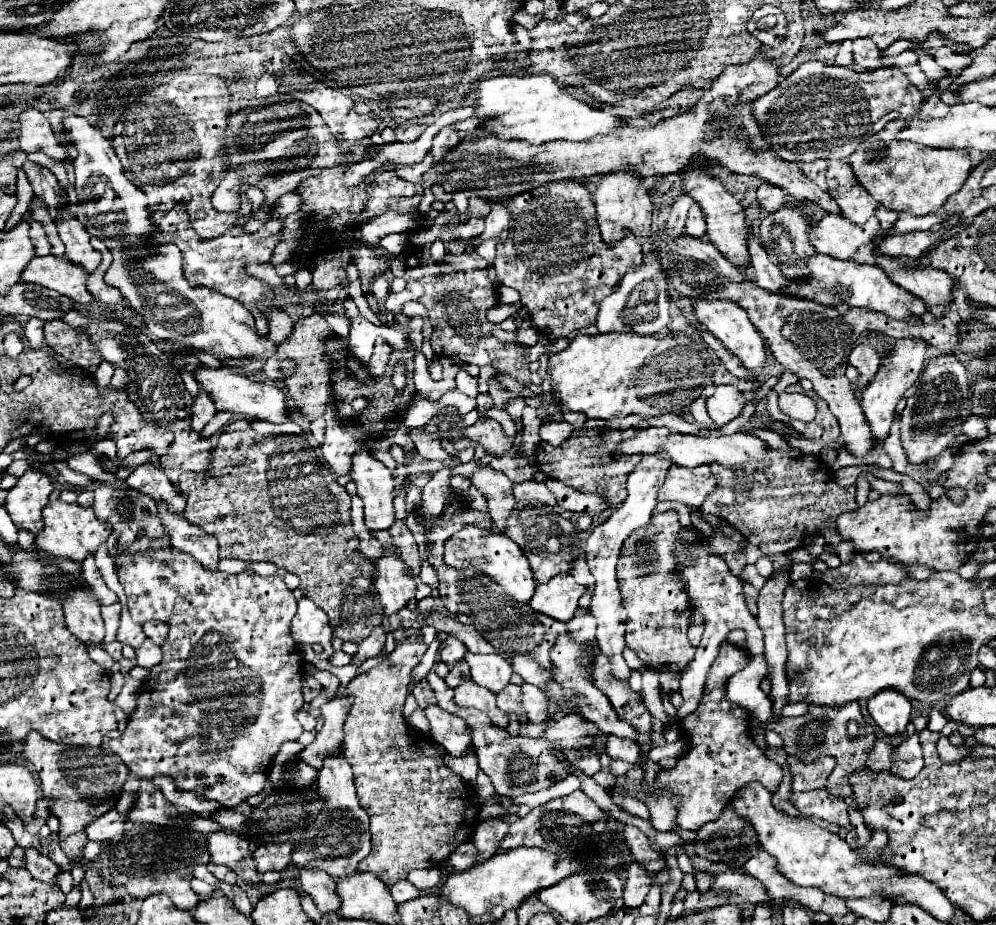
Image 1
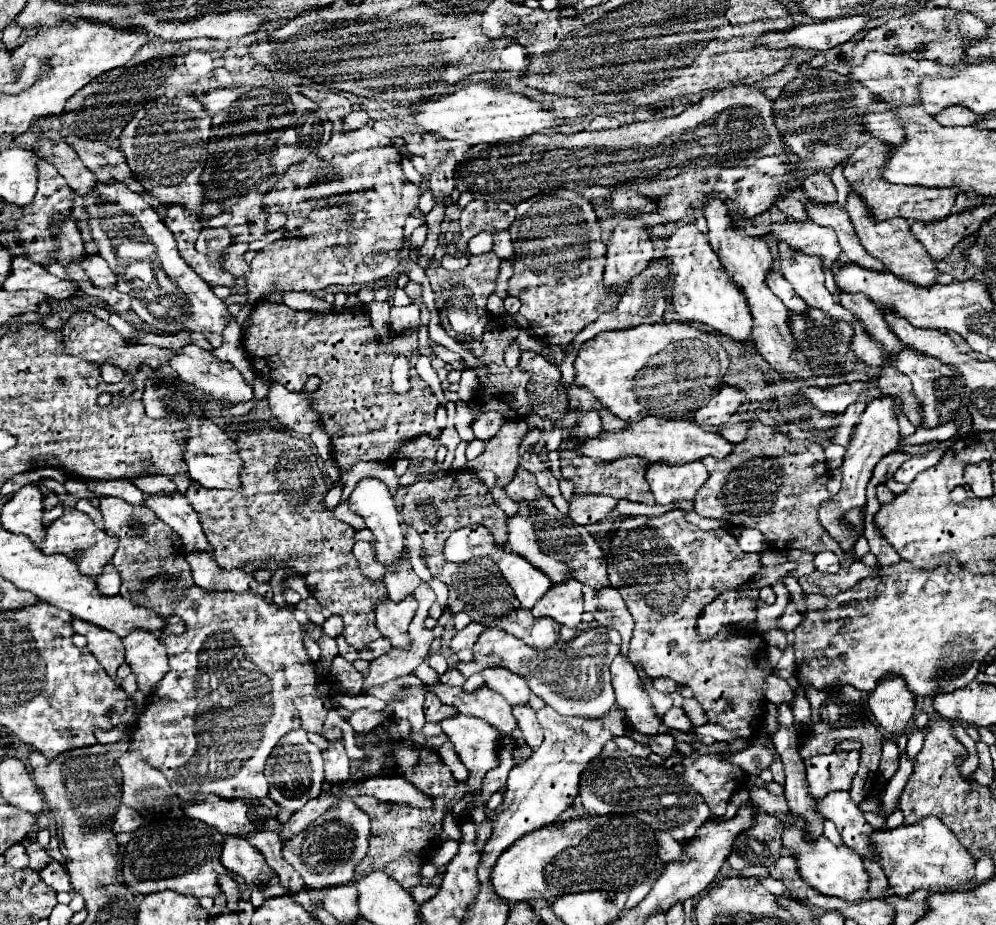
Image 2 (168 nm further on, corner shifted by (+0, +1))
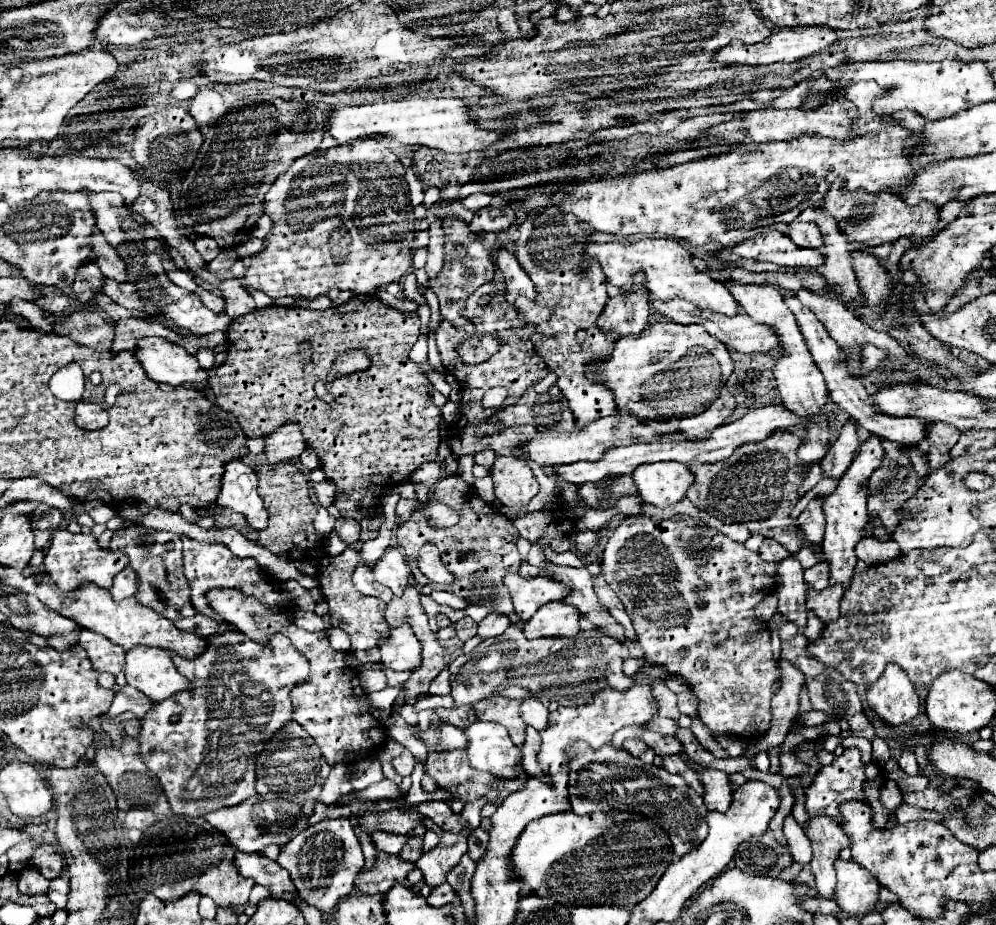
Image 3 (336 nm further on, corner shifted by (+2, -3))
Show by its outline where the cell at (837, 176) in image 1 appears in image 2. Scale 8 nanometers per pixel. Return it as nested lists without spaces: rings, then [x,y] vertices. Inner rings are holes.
[[[849,193],[849,199],[847,199],[847,213],[853,221],[853,227],[863,243],[863,247],[877,259],[881,259],[883,265],[887,265],[887,269],[901,277],[901,279],[907,279],[911,283],[919,283],[921,287],[923,285],[933,285],[939,271],[935,269],[935,261],[927,255],[925,247],[913,237],[913,233],[909,231],[909,223],[905,219],[889,219],[889,221],[883,221],[883,223],[875,223],[869,215],[867,215],[867,209],[863,207],[863,201],[859,199],[859,195],[851,195]]]

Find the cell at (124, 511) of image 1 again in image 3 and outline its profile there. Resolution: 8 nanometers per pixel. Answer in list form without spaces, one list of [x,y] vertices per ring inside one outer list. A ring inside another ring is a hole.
[[[125,525],[113,533],[109,545],[113,545],[113,549],[121,549],[129,557],[129,567],[137,573],[139,581],[135,599],[141,605],[151,607],[153,611],[171,621],[195,615],[195,609],[189,603],[189,583],[183,575],[179,535],[167,531],[155,531],[143,525]]]

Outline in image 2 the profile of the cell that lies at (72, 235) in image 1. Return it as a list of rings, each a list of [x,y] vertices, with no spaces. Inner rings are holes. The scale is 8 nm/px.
[[[87,255],[81,263],[81,267],[85,269],[85,273],[91,277],[91,283],[95,287],[101,287],[101,289],[107,289],[107,287],[115,287],[117,283],[117,277],[115,273],[109,269],[107,261],[99,255]]]

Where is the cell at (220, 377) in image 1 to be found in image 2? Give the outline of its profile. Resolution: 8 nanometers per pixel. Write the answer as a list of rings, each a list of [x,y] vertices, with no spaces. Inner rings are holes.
[[[187,345],[187,347],[179,349],[179,351],[175,351],[173,357],[169,359],[169,365],[171,365],[171,369],[177,373],[177,377],[179,377],[181,381],[191,383],[191,385],[203,389],[205,393],[213,395],[215,399],[219,399],[219,401],[223,401],[223,403],[233,403],[233,405],[235,405],[235,403],[253,399],[253,387],[249,387],[249,385],[243,381],[241,373],[239,373],[231,363],[221,363],[221,361],[217,361],[217,359],[211,355],[211,351],[205,351],[205,349],[197,347],[197,345]]]

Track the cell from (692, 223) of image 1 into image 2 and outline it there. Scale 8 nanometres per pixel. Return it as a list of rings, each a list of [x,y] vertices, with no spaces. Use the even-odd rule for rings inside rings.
[[[695,223],[681,225],[665,245],[665,259],[671,263],[671,305],[681,315],[681,321],[699,321],[709,325],[713,331],[721,335],[729,335],[737,341],[747,341],[751,337],[751,313],[743,299],[743,293],[727,271],[723,271],[723,265],[719,263],[719,257],[707,243],[707,237],[697,229]]]

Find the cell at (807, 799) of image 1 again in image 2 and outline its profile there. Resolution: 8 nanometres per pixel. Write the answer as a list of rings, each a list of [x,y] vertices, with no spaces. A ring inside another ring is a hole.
[[[835,791],[819,799],[817,811],[821,811],[829,821],[837,825],[843,843],[849,849],[853,849],[861,857],[875,857],[881,861],[881,869],[889,879],[893,895],[909,897],[919,889],[947,891],[959,885],[967,885],[975,877],[975,859],[959,843],[955,833],[949,831],[949,827],[937,817],[923,817],[919,823],[901,825],[897,829],[875,829],[867,823],[863,811],[851,801],[847,791]]]

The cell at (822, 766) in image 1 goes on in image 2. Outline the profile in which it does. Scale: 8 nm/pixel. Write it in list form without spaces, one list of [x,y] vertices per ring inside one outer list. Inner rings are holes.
[[[833,751],[805,761],[811,797],[821,799],[831,791],[851,789],[851,779],[859,767],[859,751]]]

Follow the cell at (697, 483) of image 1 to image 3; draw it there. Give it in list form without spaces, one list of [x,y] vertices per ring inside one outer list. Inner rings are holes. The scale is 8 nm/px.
[[[661,461],[637,467],[633,481],[645,503],[665,509],[685,497],[687,489],[693,485],[693,475],[685,463]]]

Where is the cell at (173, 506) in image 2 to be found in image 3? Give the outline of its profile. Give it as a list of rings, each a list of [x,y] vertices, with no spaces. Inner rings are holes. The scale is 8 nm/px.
[[[183,535],[183,567],[185,567],[185,577],[191,585],[191,603],[197,609],[197,613],[203,613],[207,617],[213,617],[215,621],[223,621],[207,603],[205,593],[209,589],[215,587],[237,587],[247,595],[255,595],[261,603],[265,603],[267,607],[271,607],[273,611],[287,611],[287,607],[275,607],[275,605],[283,605],[283,599],[279,595],[279,589],[275,587],[275,579],[271,575],[267,575],[255,559],[239,559],[235,557],[225,545],[217,545],[217,543],[201,543],[195,539],[189,539]]]

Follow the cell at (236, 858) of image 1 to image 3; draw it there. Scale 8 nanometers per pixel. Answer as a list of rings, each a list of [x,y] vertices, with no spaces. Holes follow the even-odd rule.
[[[237,851],[235,867],[243,877],[251,877],[257,885],[267,887],[271,891],[271,897],[283,897],[285,901],[293,901],[293,881],[289,873],[277,865],[277,861],[271,861],[261,853],[245,855]]]

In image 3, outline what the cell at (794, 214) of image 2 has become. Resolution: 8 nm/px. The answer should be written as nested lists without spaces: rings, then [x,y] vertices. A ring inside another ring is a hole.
[[[795,219],[791,225],[789,225],[791,233],[789,237],[799,245],[799,247],[821,247],[823,241],[821,241],[821,233],[817,229],[815,223],[811,221],[799,221]]]

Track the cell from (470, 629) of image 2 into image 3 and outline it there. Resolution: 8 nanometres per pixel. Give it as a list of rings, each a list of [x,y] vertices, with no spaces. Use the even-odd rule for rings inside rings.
[[[491,613],[487,615],[481,623],[479,623],[479,637],[481,639],[489,639],[489,637],[497,637],[503,635],[503,631],[509,627],[509,619],[505,615],[499,613]]]

